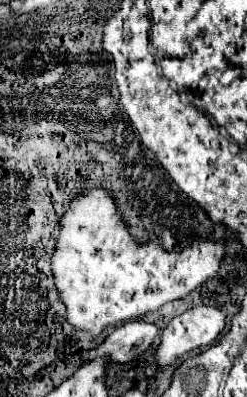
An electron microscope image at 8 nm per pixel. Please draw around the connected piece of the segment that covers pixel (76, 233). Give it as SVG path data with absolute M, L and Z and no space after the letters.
M93 185L77 191L59 219L51 271L59 301L67 309L67 321L77 331L89 331L97 337L125 319L139 319L211 281L219 273L225 247L225 239L207 237L195 239L189 249L167 251L155 233L147 243L141 243L131 235L113 193Z

